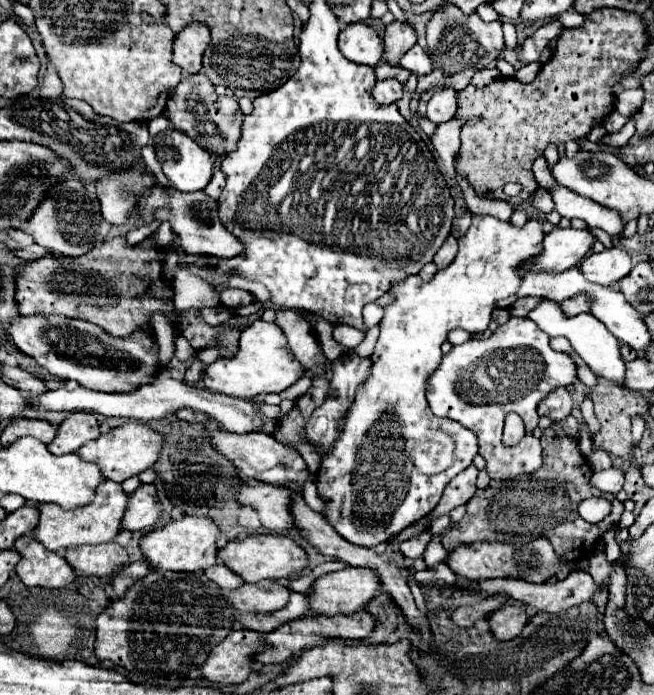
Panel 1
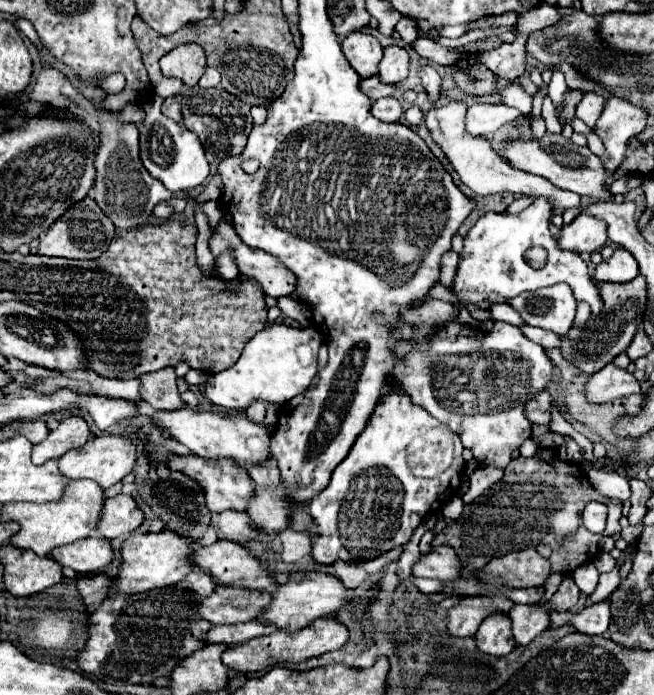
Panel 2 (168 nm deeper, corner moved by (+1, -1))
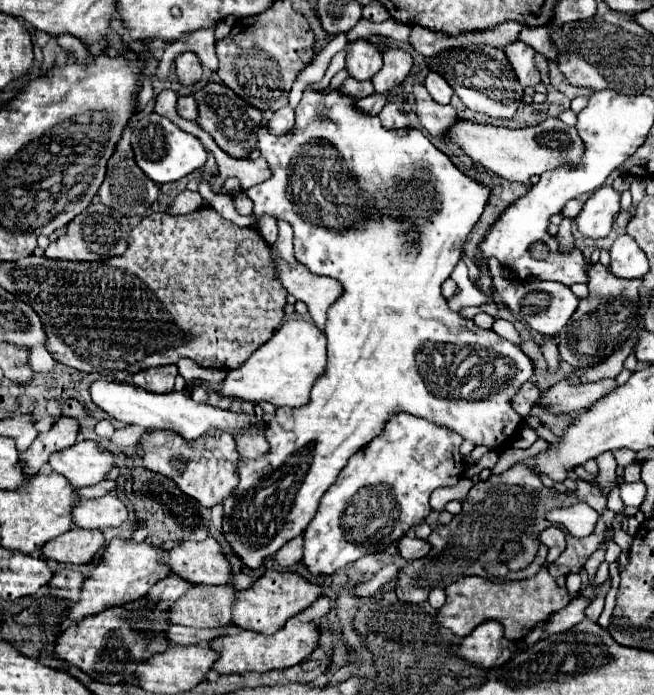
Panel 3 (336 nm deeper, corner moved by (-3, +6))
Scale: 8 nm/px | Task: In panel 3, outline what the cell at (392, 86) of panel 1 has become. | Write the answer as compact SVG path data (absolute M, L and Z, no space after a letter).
M386 103L378 117L380 117L380 121L386 129L406 129L406 127L410 127L408 117L398 109L396 103Z

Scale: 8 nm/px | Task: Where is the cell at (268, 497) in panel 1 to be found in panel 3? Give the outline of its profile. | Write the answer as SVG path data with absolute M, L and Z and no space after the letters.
M146 429L140 437L140 449L144 467L152 473L166 475L172 479L184 495L190 495L204 507L212 507L224 501L224 497L238 485L238 451L232 435L218 431L218 435L202 435L202 439L186 441L174 431Z

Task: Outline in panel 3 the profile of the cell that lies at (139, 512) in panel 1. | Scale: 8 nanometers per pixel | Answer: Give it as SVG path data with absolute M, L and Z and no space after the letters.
M104 495L98 499L80 499L72 507L72 521L80 529L104 531L108 527L120 527L126 519L126 505L114 495Z

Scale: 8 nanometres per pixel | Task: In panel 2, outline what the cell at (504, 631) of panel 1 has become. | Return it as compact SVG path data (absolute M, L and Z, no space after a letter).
M492 614L490 618L486 618L474 638L476 638L478 650L492 656L510 654L516 646L514 634L512 634L512 622L508 614Z

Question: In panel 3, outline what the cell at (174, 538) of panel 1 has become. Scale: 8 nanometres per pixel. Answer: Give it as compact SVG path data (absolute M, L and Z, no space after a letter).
M112 539L108 547L104 549L100 561L96 563L96 569L84 579L80 601L76 601L68 609L68 617L72 623L80 623L88 615L96 615L104 609L118 607L124 603L130 603L134 599L140 599L148 593L148 589L170 575L170 569L160 563L162 551L156 545L150 543L134 543L132 539Z

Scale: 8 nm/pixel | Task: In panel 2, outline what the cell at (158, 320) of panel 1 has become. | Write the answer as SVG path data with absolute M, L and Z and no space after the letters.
M162 368L142 378L142 400L152 404L156 410L180 410L186 408L186 402L180 398L176 388L176 372L174 368Z

